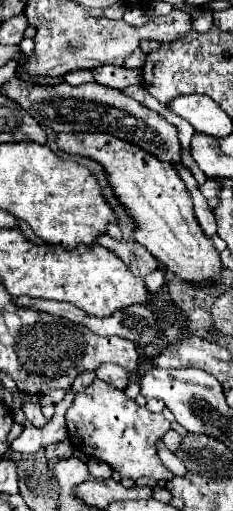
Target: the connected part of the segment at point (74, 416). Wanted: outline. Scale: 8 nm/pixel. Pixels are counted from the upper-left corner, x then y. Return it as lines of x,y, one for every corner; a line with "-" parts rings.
95,379
83,393
75,395
65,419
71,445
85,457
107,463
123,479
127,477
135,481
145,475
157,481
173,479
173,473
161,463
157,453
157,441
171,429
171,423
163,413
151,413
145,407
139,407
113,385

